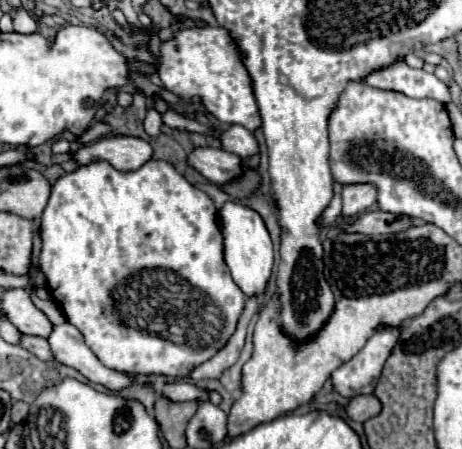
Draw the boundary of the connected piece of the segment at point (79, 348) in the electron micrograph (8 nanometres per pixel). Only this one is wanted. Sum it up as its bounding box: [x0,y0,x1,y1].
[48,321,132,391]

